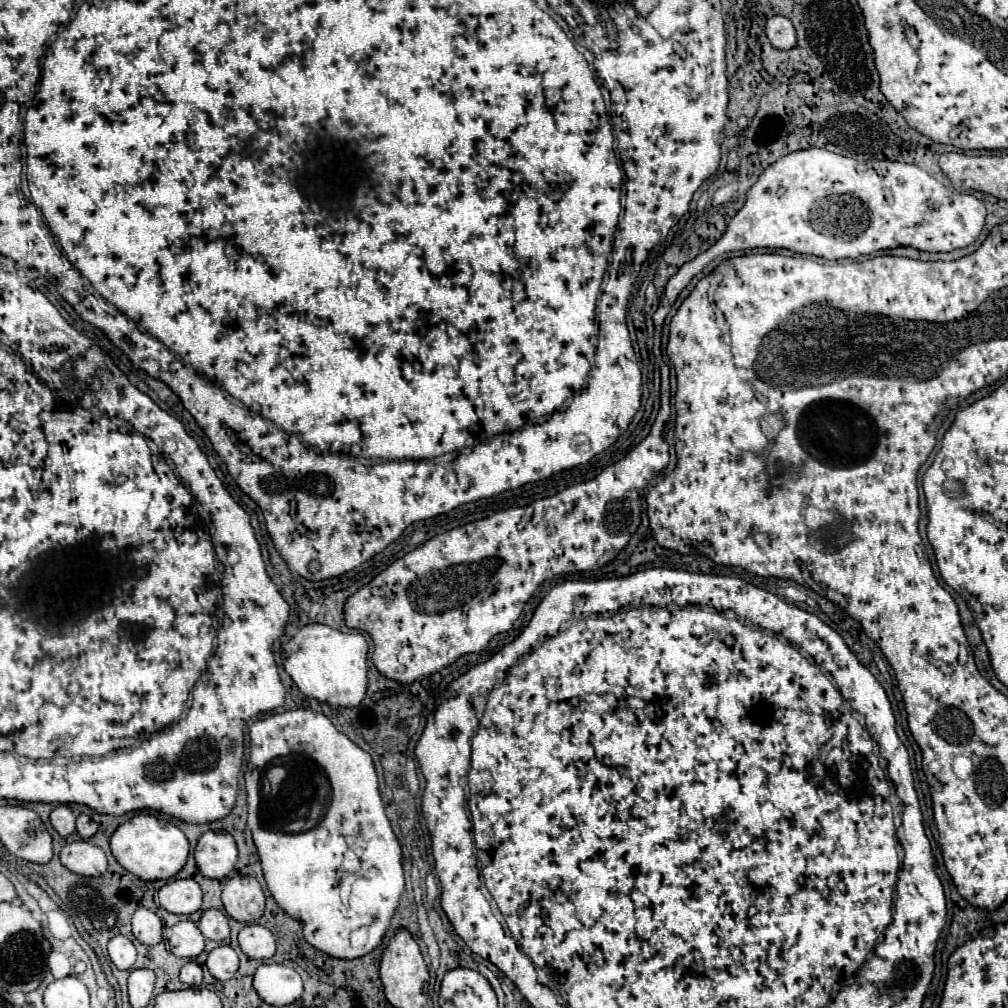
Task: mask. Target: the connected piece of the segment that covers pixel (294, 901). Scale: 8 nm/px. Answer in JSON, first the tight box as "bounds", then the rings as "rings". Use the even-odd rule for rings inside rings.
{"bounds":[245,709,405,959],"rings":[[[297,709],[297,711],[285,711],[277,715],[269,715],[265,719],[257,719],[249,725],[249,761],[245,771],[247,781],[247,797],[249,797],[249,829],[253,833],[253,841],[259,851],[263,875],[267,881],[267,887],[277,901],[277,905],[303,925],[305,939],[317,947],[319,951],[337,957],[337,959],[357,959],[365,953],[373,951],[381,945],[381,939],[387,931],[387,925],[395,913],[395,907],[399,903],[399,895],[405,889],[405,877],[403,877],[403,855],[399,841],[391,829],[391,823],[385,815],[385,805],[379,795],[379,783],[377,783],[377,771],[373,765],[373,759],[367,751],[363,751],[359,745],[355,745],[347,735],[339,733],[335,725],[323,715],[313,713],[311,709]],[[289,753],[304,753],[313,761],[317,761],[331,783],[331,805],[323,817],[323,821],[305,833],[273,833],[259,825],[257,809],[251,807],[251,799],[261,799],[259,795],[259,781],[265,765],[281,755]],[[355,853],[359,859],[359,871],[347,869],[345,855]]]}

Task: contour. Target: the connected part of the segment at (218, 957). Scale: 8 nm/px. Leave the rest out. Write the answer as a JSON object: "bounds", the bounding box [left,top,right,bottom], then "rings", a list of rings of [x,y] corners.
{"bounds":[207,945,239,981],"rings":[[[229,945],[215,947],[207,957],[207,969],[219,981],[233,977],[233,973],[239,969],[239,957],[235,949]]]}

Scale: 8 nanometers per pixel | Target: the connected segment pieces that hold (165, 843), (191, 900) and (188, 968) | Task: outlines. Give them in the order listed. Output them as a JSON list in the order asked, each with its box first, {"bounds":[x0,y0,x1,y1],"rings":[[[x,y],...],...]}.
[{"bounds":[111,813,189,879],"rings":[[[137,813],[129,821],[119,825],[119,829],[113,833],[111,853],[119,861],[119,865],[123,865],[129,873],[137,875],[139,879],[171,879],[181,871],[181,867],[187,861],[189,839],[177,825],[161,821],[149,813]]]},{"bounds":[155,879,203,915],"rings":[[[173,879],[163,885],[155,897],[155,903],[171,913],[191,915],[201,907],[203,893],[193,879]]]},{"bounds":[179,961,203,987],"rings":[[[187,961],[187,963],[183,965],[183,969],[181,969],[179,979],[181,979],[185,985],[189,985],[189,987],[199,987],[201,981],[203,981],[203,969],[201,969],[201,965],[195,963],[195,961]]]}]

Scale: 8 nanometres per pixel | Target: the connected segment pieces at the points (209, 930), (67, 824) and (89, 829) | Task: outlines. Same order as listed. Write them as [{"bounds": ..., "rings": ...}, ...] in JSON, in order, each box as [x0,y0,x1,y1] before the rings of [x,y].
[{"bounds":[199,909,229,941],"rings":[[[207,909],[203,911],[201,919],[199,919],[199,929],[201,933],[207,937],[207,939],[213,939],[213,941],[225,941],[229,937],[229,923],[227,923],[227,917],[217,911],[217,909]]]},{"bounds":[51,805,75,837],"rings":[[[57,805],[51,811],[51,825],[63,837],[75,833],[75,815],[73,815],[73,811],[67,805]]]},{"bounds":[77,815,97,839],"rings":[[[79,815],[77,817],[77,833],[83,837],[83,839],[89,839],[97,833],[97,823],[89,817],[89,815]]]}]

